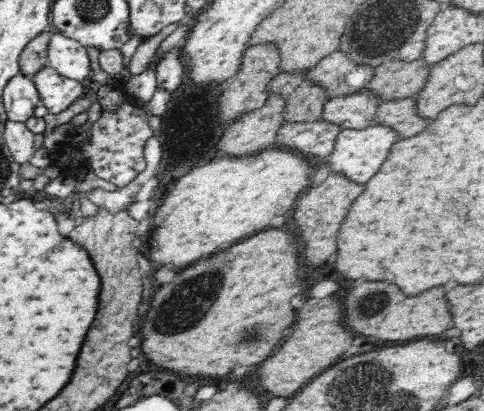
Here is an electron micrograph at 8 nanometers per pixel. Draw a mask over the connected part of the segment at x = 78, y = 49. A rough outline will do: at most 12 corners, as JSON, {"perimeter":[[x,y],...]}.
{"perimeter":[[51,34],[47,66],[73,80],[92,76],[87,47]]}

